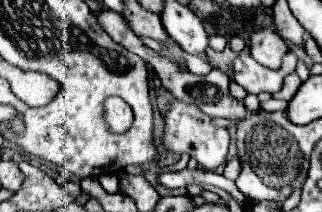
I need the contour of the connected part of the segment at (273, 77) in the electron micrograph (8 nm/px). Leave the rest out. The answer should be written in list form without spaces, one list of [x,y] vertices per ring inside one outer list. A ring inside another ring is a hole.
[[[243,50],[237,54],[233,64],[233,72],[235,72],[233,80],[241,84],[249,94],[259,94],[259,92],[273,94],[283,86],[283,76],[295,70],[295,64],[297,64],[297,56],[291,50],[287,50],[281,68],[269,70],[261,66],[257,60],[253,60],[247,50]]]

